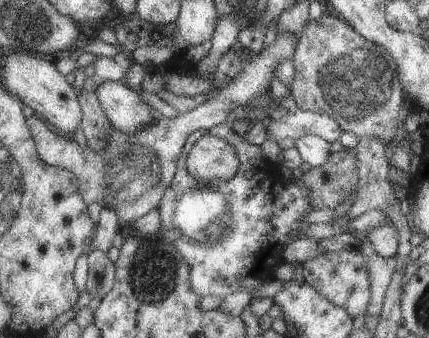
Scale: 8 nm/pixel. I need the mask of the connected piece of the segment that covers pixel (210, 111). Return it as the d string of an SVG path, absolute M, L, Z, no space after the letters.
M279 32L275 40L262 48L247 66L239 70L239 74L229 80L229 84L213 89L207 100L189 112L179 113L175 117L166 118L158 112L154 116L154 124L138 131L135 135L113 132L103 153L95 153L90 148L79 148L71 138L65 138L52 130L36 114L27 118L32 139L39 156L47 165L63 168L77 176L81 184L79 195L87 204L98 203L98 207L113 209L121 224L133 224L141 216L148 214L161 203L165 190L170 186L176 172L176 161L186 137L200 129L209 129L225 122L231 110L239 110L247 106L253 98L269 92L269 82L274 76L277 62L292 58L298 38L289 32Z

